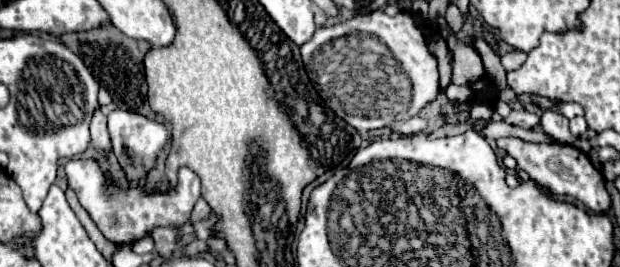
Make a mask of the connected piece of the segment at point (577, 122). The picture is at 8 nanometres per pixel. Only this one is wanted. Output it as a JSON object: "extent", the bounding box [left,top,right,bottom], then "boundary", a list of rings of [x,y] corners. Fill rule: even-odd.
{"extent":[569,117,588,139],"boundary":[[[574,117],[569,121],[569,129],[572,131],[572,135],[578,139],[582,137],[586,131],[588,131],[588,125],[586,125],[586,119],[584,117]]]}

